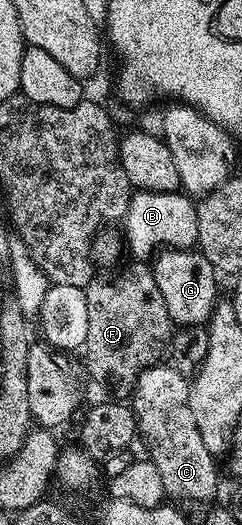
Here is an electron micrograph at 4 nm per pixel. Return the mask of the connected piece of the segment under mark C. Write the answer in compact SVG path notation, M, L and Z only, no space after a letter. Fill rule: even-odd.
M158 364L147 368L138 377L133 385L131 395L131 409L137 417L137 433L140 441L145 441L149 449L148 461L154 462L159 468L159 477L163 479L163 488L170 499L190 498L193 502L205 502L217 494L217 466L215 456L207 452L202 438L199 436L199 427L195 425L195 416L191 416L189 403L190 379L180 374L173 365Z

